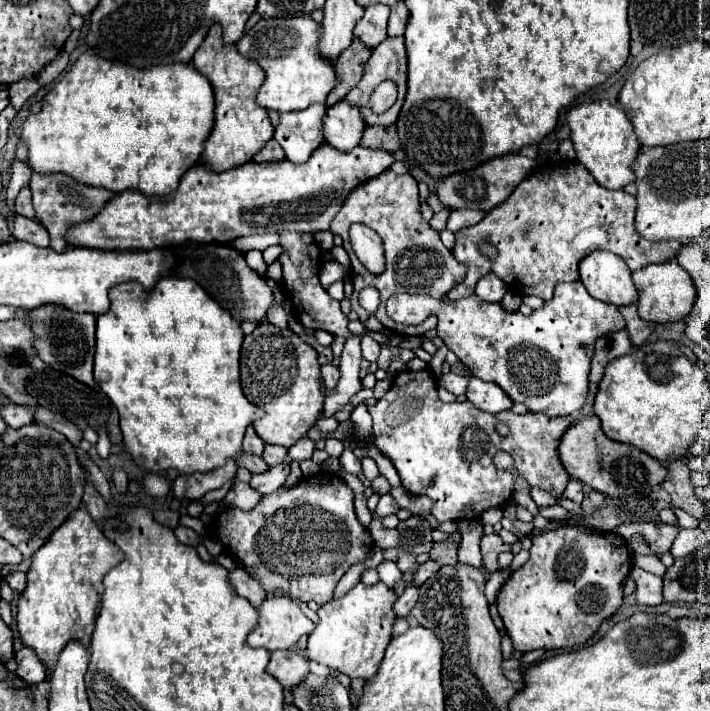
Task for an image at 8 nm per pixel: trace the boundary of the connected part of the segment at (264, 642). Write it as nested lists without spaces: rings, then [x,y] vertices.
[[[286,597],[266,599],[260,607],[260,623],[248,637],[252,647],[290,649],[302,635],[314,631],[314,623]]]

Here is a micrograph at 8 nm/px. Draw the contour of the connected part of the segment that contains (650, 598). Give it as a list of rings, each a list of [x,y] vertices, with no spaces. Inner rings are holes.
[[[634,567],[630,577],[636,581],[638,589],[636,589],[636,601],[642,605],[660,605],[662,599],[662,579],[640,569]]]

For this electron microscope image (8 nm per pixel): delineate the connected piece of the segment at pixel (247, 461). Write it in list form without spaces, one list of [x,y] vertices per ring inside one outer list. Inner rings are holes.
[[[244,451],[238,455],[236,463],[238,463],[238,465],[242,465],[242,467],[246,467],[250,473],[262,473],[262,471],[266,471],[266,469],[268,469],[268,465],[262,461],[262,457],[248,455],[248,453],[244,453]]]

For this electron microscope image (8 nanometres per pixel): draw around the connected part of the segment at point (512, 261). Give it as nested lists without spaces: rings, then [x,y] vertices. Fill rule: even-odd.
[[[562,161],[540,165],[502,205],[490,209],[480,223],[456,231],[452,253],[468,267],[468,273],[446,299],[456,301],[468,297],[486,273],[494,273],[504,281],[510,293],[536,295],[550,301],[556,283],[578,280],[578,263],[594,251],[612,251],[626,261],[630,271],[674,259],[682,243],[648,241],[640,237],[634,229],[634,213],[634,195],[628,195],[622,189],[612,191],[600,187],[582,163]],[[478,241],[494,245],[498,251],[496,257],[484,255],[478,249]]]

